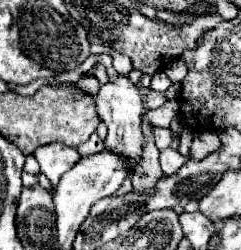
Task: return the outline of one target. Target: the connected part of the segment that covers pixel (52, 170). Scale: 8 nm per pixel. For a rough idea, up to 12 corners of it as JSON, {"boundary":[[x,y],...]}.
{"boundary":[[54,142],[36,148],[42,174],[56,188],[80,160],[76,148]]}

